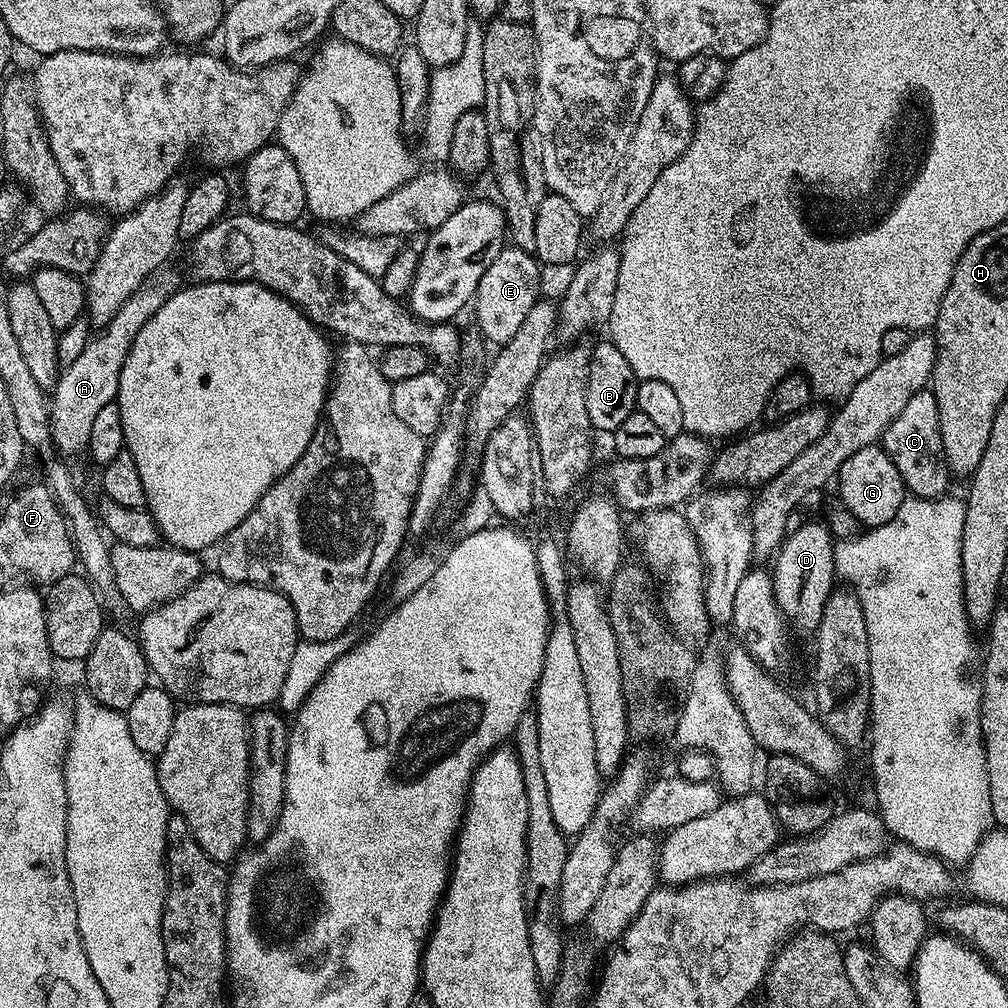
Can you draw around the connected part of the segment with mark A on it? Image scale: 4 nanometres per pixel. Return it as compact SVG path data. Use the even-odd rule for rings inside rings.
M168 271L157 272L141 288L134 290L118 314L103 327L101 332L104 333L95 335L82 354L57 377L56 387L50 396L50 421L52 442L61 457L76 456L87 449L95 416L101 412L102 406L115 401L118 382L122 378L122 366L130 354L133 338L140 335L142 326L146 326L146 322L158 314L158 310L177 287L175 274Z

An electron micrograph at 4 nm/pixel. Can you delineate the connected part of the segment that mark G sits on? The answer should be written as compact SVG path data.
M873 446L858 450L858 454L850 454L846 462L842 462L838 485L838 498L860 520L861 525L877 528L888 524L894 514L898 514L898 506L906 498L906 489L902 482L902 474L898 474L898 466L884 451L883 447Z

